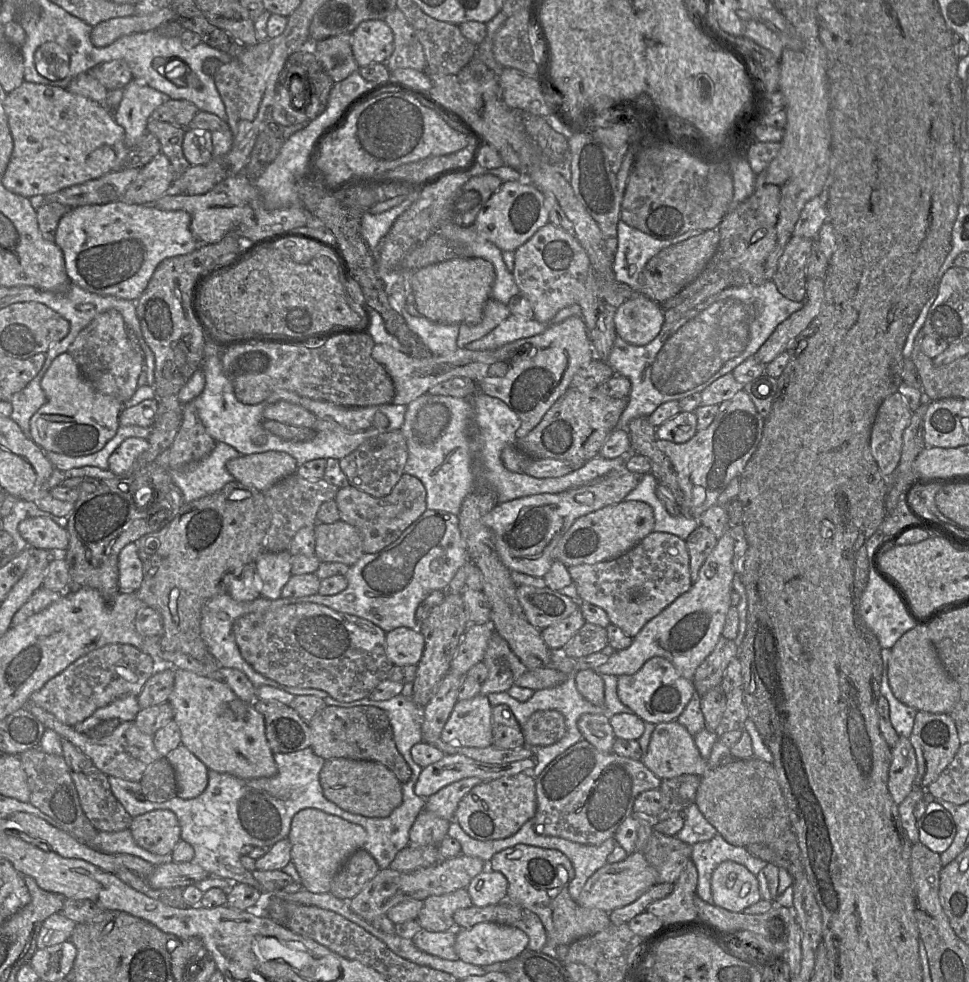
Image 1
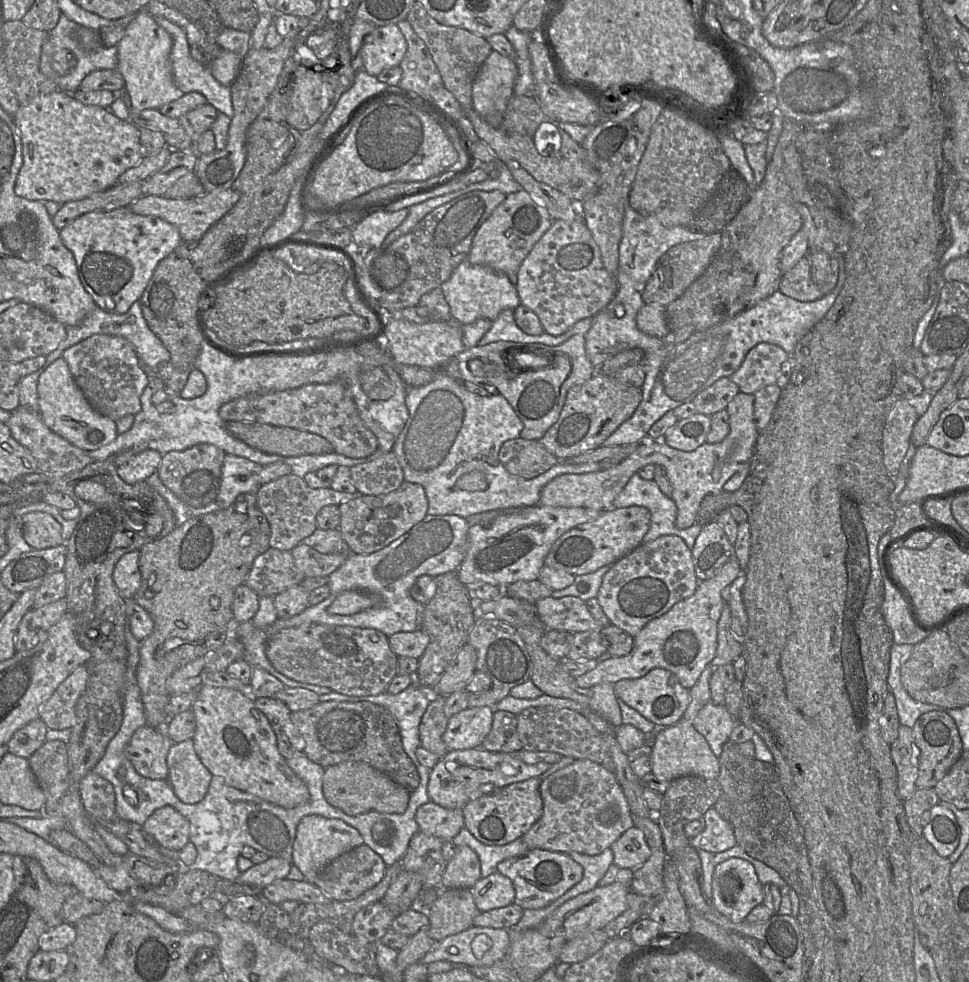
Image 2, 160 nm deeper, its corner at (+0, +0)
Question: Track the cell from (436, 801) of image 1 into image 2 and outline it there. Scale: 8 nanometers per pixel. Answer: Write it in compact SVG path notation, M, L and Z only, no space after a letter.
M432 801L422 805L416 814L420 831L452 841L465 827L462 809L447 809Z

